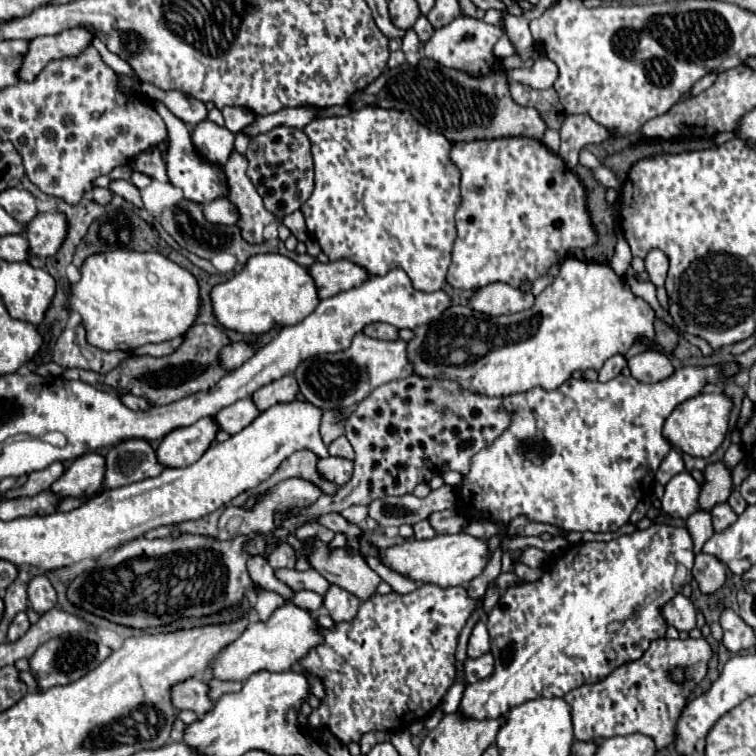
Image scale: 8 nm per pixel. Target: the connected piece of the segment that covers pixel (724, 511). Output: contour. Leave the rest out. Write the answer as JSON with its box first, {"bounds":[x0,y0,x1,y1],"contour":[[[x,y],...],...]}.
{"bounds":[711,503,737,533],"contour":[[[727,503],[713,507],[711,517],[713,517],[713,527],[715,527],[715,531],[717,531],[717,533],[725,531],[725,529],[727,529],[729,525],[733,525],[733,523],[735,523],[735,519],[737,519],[737,515],[731,511],[731,507],[729,507]]]}

